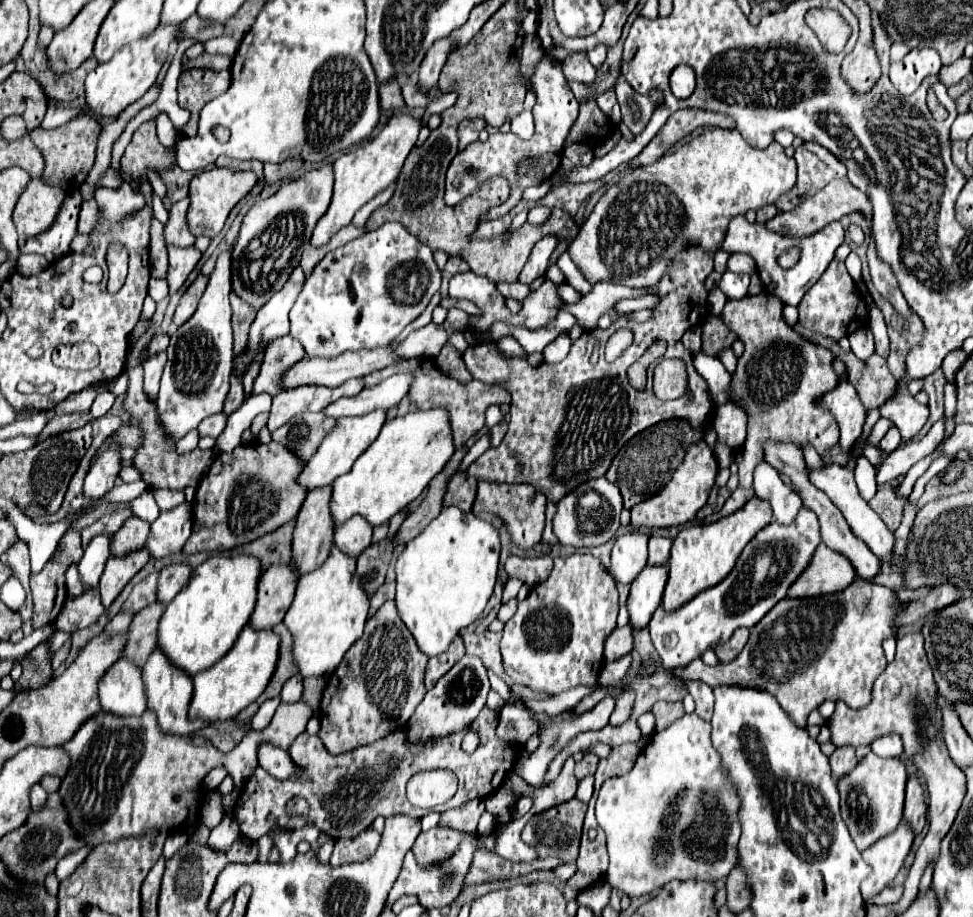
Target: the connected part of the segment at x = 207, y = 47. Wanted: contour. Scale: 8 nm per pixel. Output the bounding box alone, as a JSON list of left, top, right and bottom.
[204,36,238,56]

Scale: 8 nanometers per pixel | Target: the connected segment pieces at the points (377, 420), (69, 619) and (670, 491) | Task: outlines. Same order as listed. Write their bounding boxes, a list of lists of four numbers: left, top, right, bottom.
[[298,410,386,490],[56,588,104,632],[632,442,718,528]]

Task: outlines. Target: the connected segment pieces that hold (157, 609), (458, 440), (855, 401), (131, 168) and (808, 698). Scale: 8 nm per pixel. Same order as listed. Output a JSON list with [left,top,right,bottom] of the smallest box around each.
[[122,603,164,666],[364,359,510,448],[816,384,864,452],[122,120,176,192],[676,578,926,726]]

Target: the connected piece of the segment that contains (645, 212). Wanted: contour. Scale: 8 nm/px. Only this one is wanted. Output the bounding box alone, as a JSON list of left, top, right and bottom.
[568,128,796,288]

